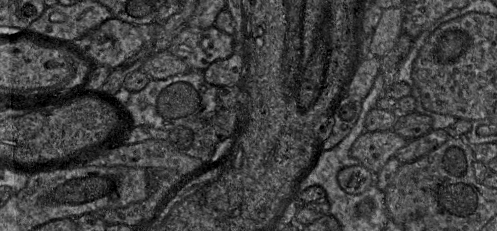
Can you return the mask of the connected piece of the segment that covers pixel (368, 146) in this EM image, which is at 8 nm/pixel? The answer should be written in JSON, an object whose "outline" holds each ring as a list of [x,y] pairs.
{"outline":[[[393,130],[364,131],[353,143],[350,155],[373,174],[377,174],[408,140]]]}

